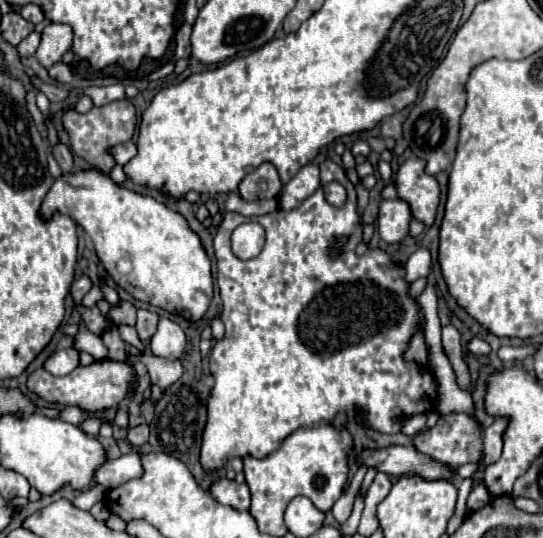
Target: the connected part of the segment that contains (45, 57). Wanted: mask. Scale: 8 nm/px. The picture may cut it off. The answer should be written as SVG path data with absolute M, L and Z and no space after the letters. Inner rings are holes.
M49 23L41 31L41 43L39 43L39 49L35 53L37 61L45 69L49 69L51 65L59 63L63 59L63 55L69 51L71 39L73 39L71 27L59 25L59 23Z

